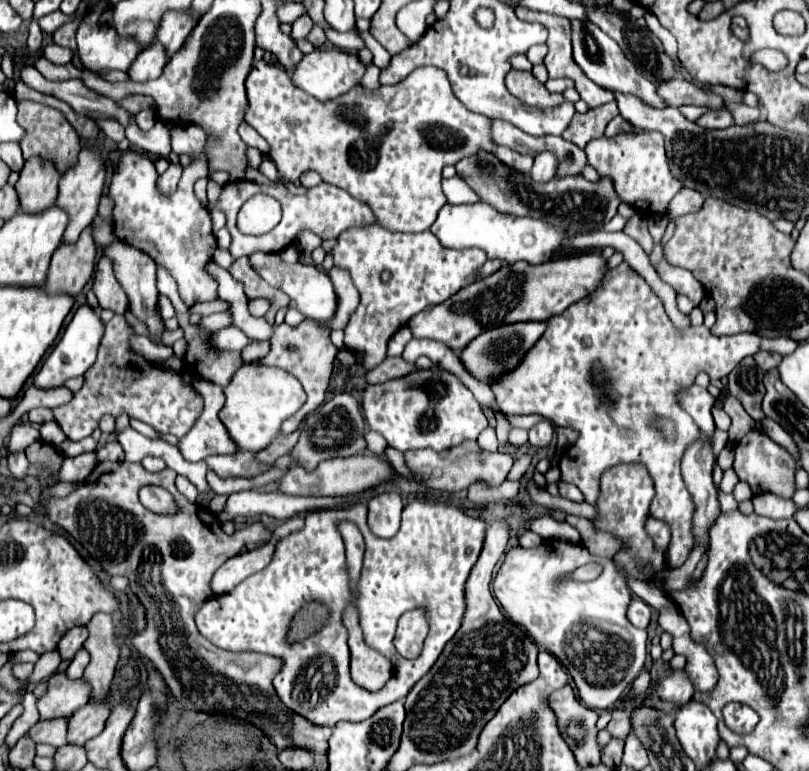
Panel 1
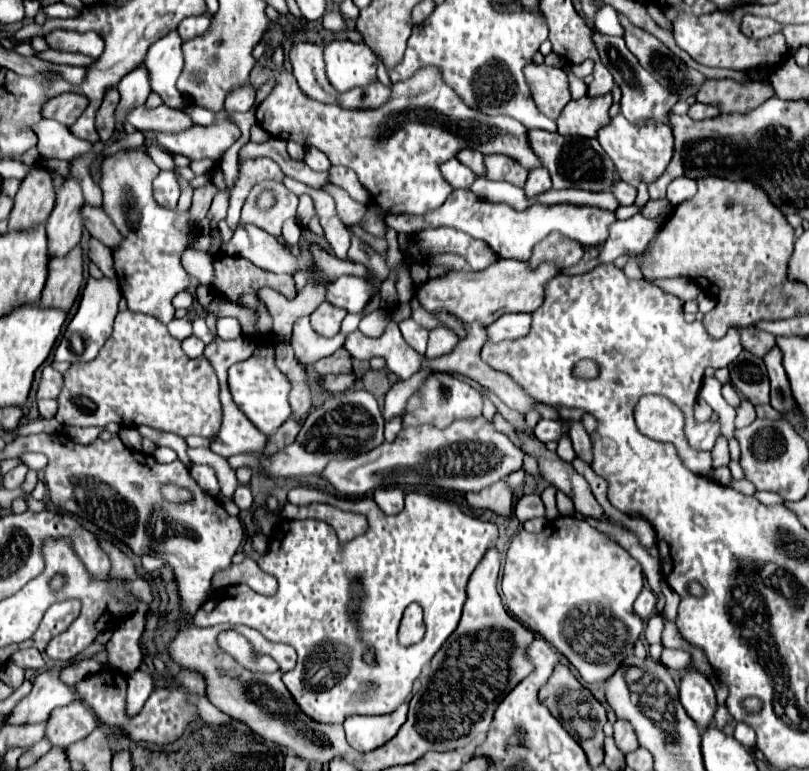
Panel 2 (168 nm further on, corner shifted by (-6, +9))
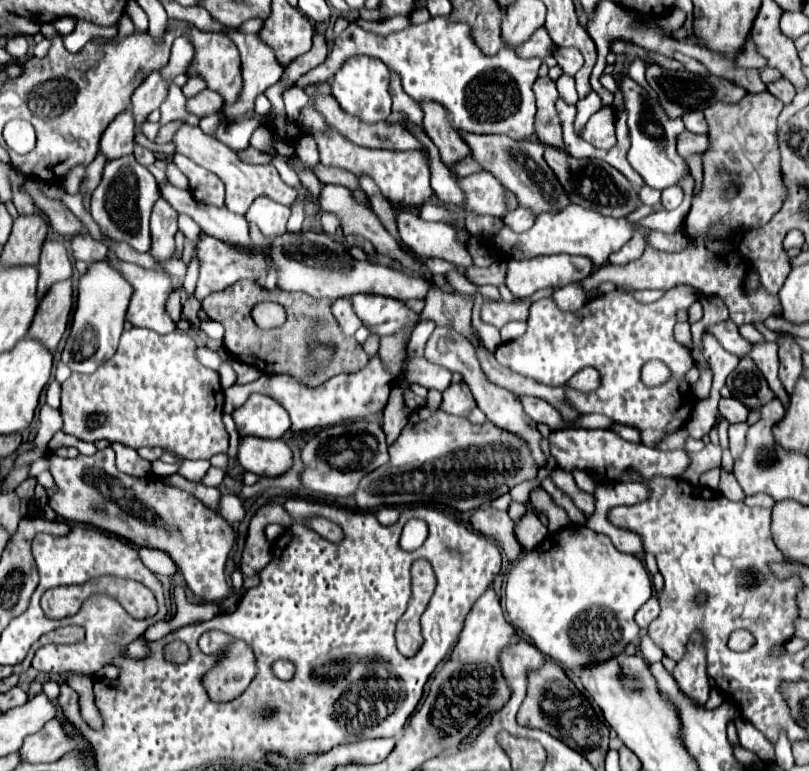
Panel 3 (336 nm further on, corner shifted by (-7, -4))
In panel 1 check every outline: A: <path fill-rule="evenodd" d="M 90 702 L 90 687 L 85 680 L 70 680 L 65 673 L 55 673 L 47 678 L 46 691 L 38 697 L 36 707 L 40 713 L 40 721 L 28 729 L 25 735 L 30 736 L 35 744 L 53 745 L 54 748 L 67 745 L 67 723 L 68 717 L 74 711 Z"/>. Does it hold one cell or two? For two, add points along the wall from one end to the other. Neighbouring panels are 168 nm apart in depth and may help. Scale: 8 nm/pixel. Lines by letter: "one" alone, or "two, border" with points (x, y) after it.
A: two, border (67, 718), (55, 717), (40, 720)

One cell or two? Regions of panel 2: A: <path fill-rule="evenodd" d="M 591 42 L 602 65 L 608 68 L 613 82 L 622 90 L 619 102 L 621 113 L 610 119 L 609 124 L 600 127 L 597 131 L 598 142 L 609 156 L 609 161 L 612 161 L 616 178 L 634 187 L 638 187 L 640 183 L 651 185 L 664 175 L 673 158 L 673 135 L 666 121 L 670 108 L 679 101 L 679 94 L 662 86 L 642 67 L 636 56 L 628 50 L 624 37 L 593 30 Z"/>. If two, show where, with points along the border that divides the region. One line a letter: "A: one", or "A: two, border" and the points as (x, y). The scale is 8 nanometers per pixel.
A: two, border (620, 113), (631, 121), (655, 118), (665, 122)

